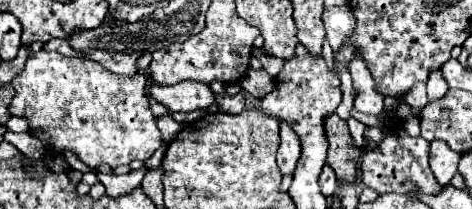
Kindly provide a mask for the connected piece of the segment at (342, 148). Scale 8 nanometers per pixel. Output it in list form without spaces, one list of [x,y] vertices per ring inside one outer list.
[[[334,112],[324,118],[326,136],[330,142],[328,164],[334,168],[338,178],[338,188],[354,186],[358,180],[358,158],[360,148],[354,144],[346,122]]]

